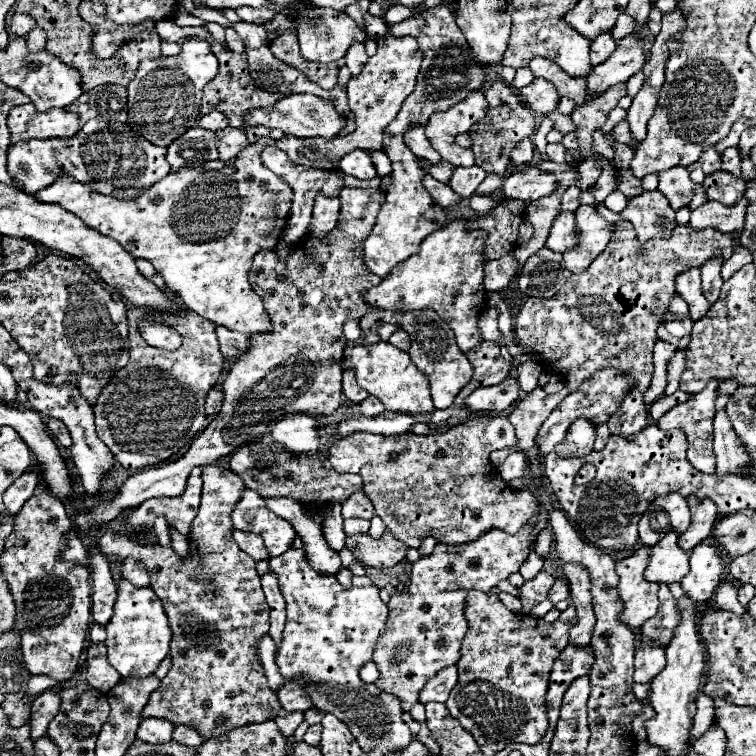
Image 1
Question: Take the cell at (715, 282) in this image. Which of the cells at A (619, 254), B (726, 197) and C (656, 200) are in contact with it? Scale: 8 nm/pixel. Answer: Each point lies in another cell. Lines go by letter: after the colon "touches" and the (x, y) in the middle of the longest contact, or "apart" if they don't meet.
A: touches (711, 256)
B: apart
C: apart

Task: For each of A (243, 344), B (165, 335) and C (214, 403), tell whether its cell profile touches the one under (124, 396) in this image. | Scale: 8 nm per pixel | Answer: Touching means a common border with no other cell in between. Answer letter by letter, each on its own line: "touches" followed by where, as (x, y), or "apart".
A: touches (218, 343)
B: touches (163, 323)
C: touches (206, 397)

